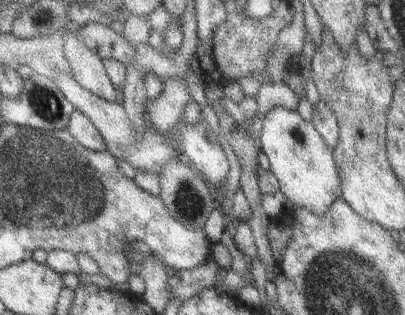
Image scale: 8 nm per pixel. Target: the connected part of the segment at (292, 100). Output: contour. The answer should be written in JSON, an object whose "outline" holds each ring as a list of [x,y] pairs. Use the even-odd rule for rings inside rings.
{"outline":[[[282,80],[277,82],[264,81],[260,84],[253,98],[257,111],[262,115],[273,107],[283,107],[295,111],[299,101],[298,96],[294,95],[292,89],[288,88]]]}

